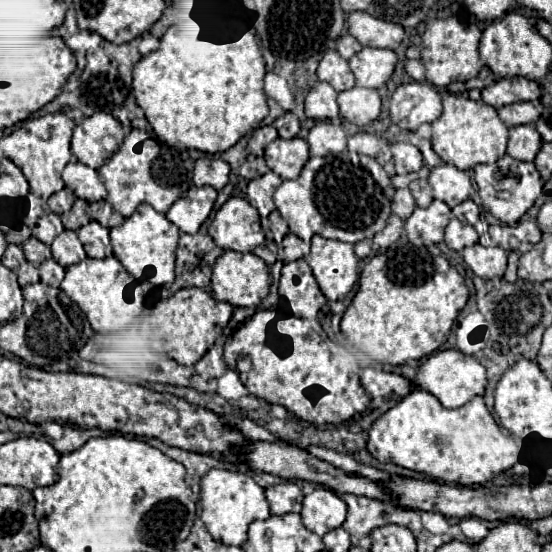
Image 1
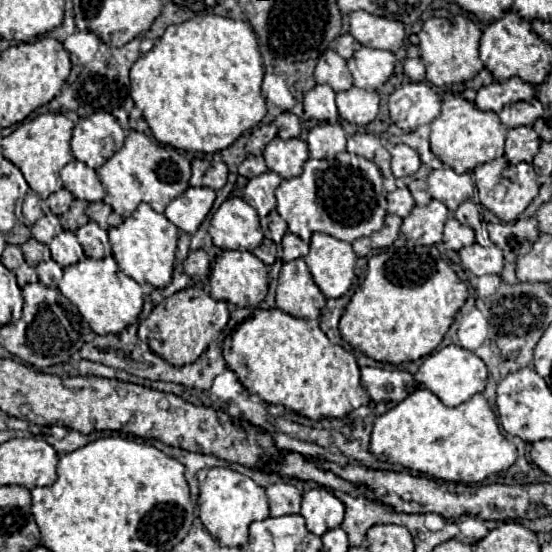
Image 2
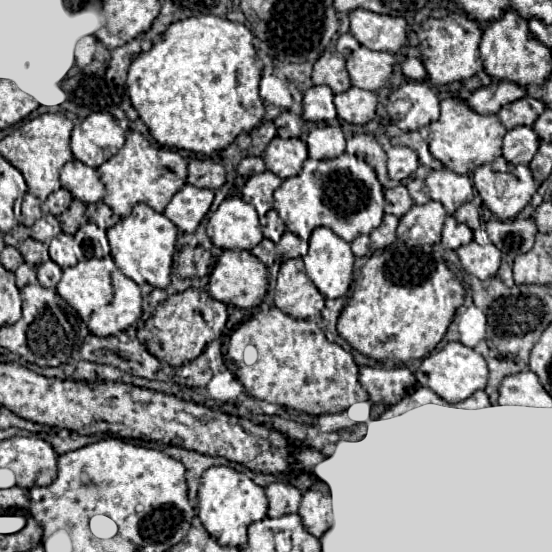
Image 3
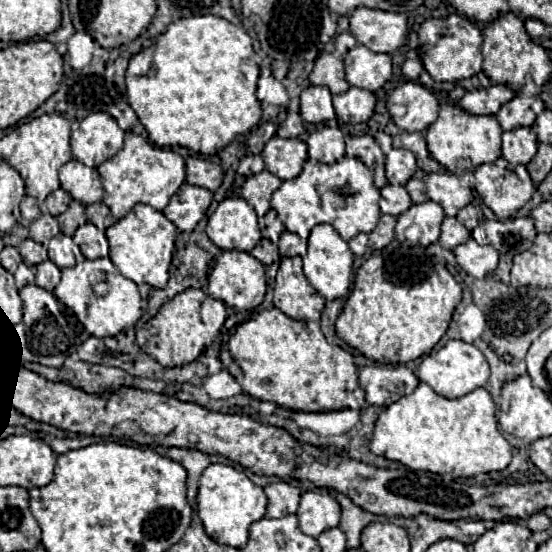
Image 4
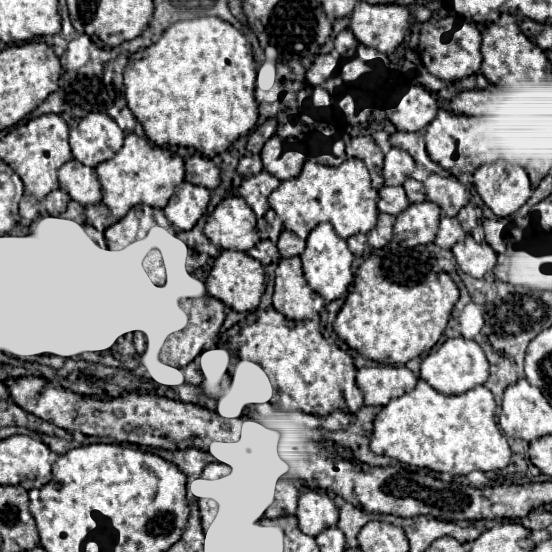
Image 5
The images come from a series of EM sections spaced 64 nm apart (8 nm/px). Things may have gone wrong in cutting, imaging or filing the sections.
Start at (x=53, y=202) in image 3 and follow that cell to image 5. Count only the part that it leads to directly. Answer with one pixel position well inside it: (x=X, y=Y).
(x=57, y=202)

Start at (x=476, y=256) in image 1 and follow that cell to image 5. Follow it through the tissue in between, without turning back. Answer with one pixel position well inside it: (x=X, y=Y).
(x=477, y=260)

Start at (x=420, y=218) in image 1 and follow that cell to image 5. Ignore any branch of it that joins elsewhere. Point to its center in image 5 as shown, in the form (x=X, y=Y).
(x=418, y=226)

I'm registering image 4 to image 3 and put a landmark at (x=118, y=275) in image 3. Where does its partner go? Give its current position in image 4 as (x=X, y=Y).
(x=118, y=275)

